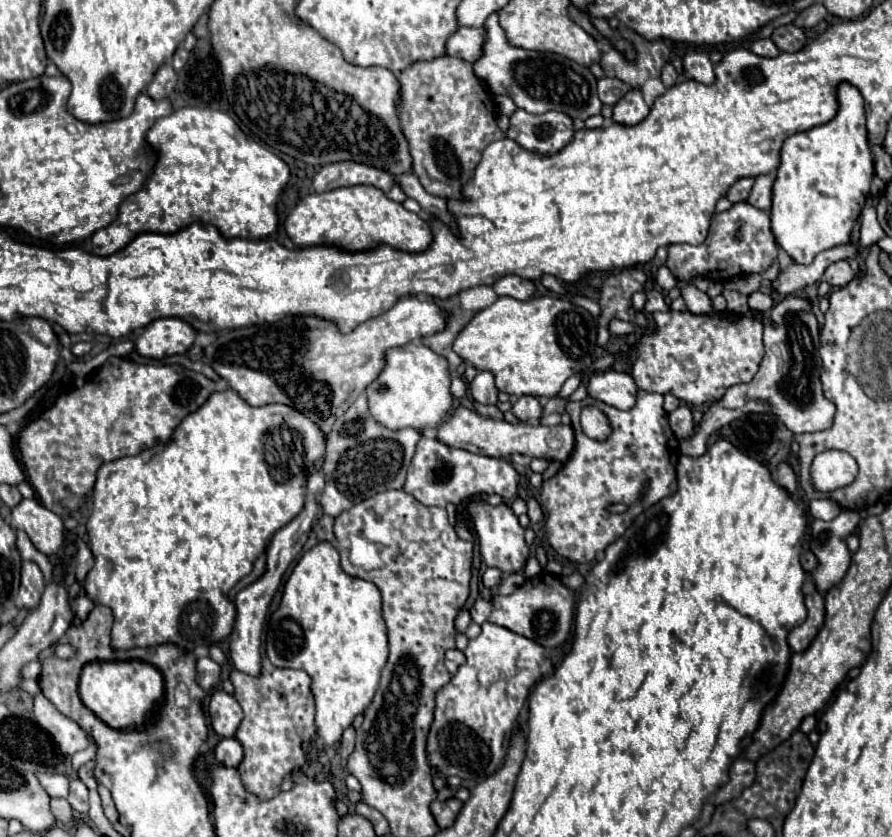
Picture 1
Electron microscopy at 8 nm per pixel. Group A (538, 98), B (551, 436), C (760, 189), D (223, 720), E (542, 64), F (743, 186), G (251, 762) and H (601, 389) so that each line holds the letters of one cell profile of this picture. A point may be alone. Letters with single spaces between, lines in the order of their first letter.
A E
B
C
D
F
G
H

